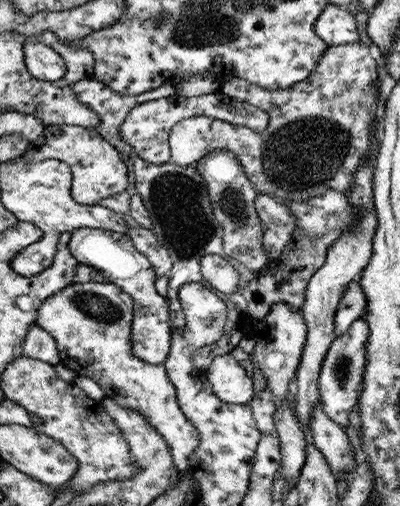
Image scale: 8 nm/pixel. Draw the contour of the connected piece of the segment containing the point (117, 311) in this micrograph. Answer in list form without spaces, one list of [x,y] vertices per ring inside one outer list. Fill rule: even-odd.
[[[112,281],[108,283],[78,283],[47,299],[41,308],[38,324],[52,333],[58,341],[62,362],[68,368],[76,371],[79,376],[88,376],[98,380],[106,388],[109,397],[116,399],[122,407],[129,407],[129,409],[140,413],[167,441],[179,470],[188,470],[192,464],[192,455],[200,445],[199,431],[196,431],[195,425],[192,425],[183,415],[176,395],[175,384],[171,382],[167,367],[164,364],[152,365],[135,353],[135,339],[133,339],[135,337],[133,329],[135,312],[135,299],[119,284]]]

